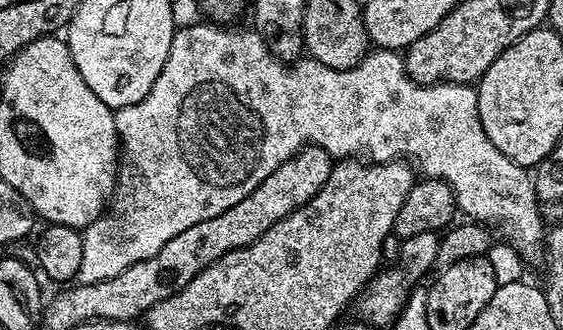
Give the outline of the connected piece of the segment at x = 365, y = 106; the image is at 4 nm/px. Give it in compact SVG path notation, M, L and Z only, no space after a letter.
M203 23L204 25L188 25L177 28L174 39L170 43L170 55L166 59L166 63L162 67L162 71L158 75L158 79L154 79L154 87L150 87L150 95L146 95L146 99L142 99L138 103L134 103L130 107L122 107L115 110L116 114L116 136L118 138L118 168L116 171L116 189L112 192L112 199L108 202L108 208L100 214L98 219L94 219L83 229L84 238L82 239L82 267L80 268L80 275L78 278L79 284L89 285L90 283L98 283L102 279L114 279L114 275L118 275L122 271L126 271L126 267L130 267L134 263L142 263L146 259L150 259L150 255L158 255L158 251L162 251L162 247L166 247L166 243L170 243L170 239L174 239L174 235L182 235L182 231L187 231L189 227L194 227L194 223L202 223L202 219L214 219L214 215L222 215L222 211L226 211L230 207L234 207L234 203L242 203L242 199L246 199L246 195L250 195L250 191L254 191L254 187L258 187L258 183L262 183L262 179L266 179L266 175L270 175L270 171L274 171L278 167L282 167L282 163L286 163L286 159L290 159L295 153L300 152L305 145L317 145L322 147L334 159L356 159L363 155L369 162L383 163L385 161L398 161L407 159L417 170L420 169L425 178L439 177L452 188L452 194L456 200L456 208L461 214L465 213L465 218L471 219L476 223L483 223L485 226L493 227L497 225L506 238L507 243L513 246L517 252L524 259L529 259L541 252L542 242L546 236L546 224L540 218L541 206L538 204L536 196L536 183L533 174L529 172L525 166L514 163L510 159L506 159L506 155L502 155L502 151L498 151L498 147L494 147L494 143L490 143L490 138L487 137L486 131L482 131L482 119L478 119L478 99L476 98L475 88L471 84L467 85L453 85L451 83L437 83L434 85L419 85L414 83L414 79L408 77L408 73L404 70L404 59L399 52L391 49L381 49L379 51L369 52L368 56L363 57L354 67L349 69L331 69L322 63L313 61L311 59L300 59L295 63L285 63L278 61L272 52L266 47L266 43L258 36L251 28L248 29L228 29L232 27L225 27L220 23Z

